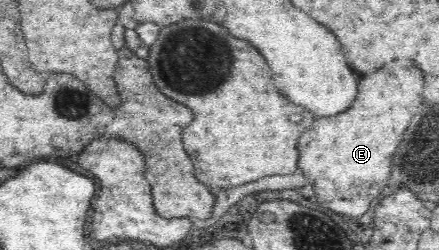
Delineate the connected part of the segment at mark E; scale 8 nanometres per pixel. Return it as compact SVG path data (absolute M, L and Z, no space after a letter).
M393 60L359 82L357 100L353 102L353 106L349 110L345 110L343 114L326 116L313 122L311 130L301 134L299 168L317 186L315 192L319 196L317 198L319 204L327 206L329 210L333 210L337 214L351 216L351 218L359 218L369 210L371 202L383 192L385 184L389 182L393 152L397 150L397 146L411 122L411 116L415 116L415 110L421 104L421 92L423 92L421 68L417 68L409 60Z

